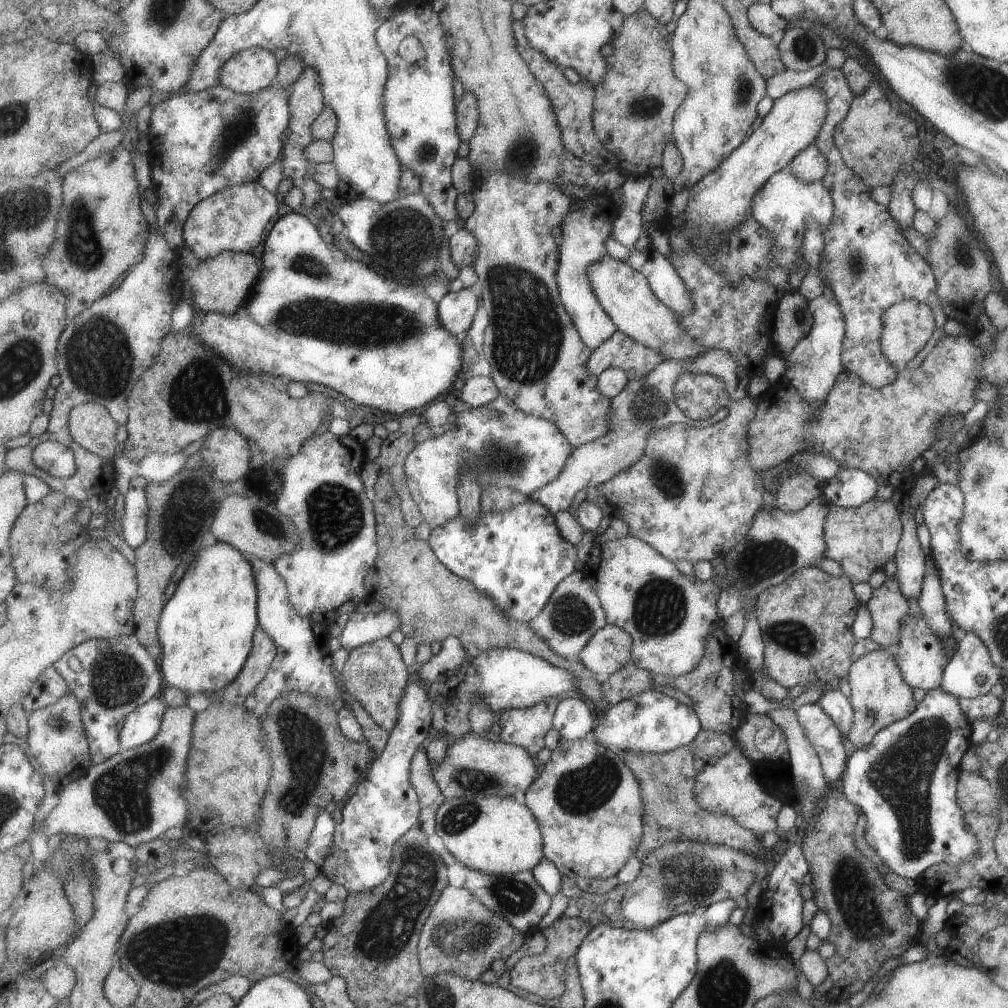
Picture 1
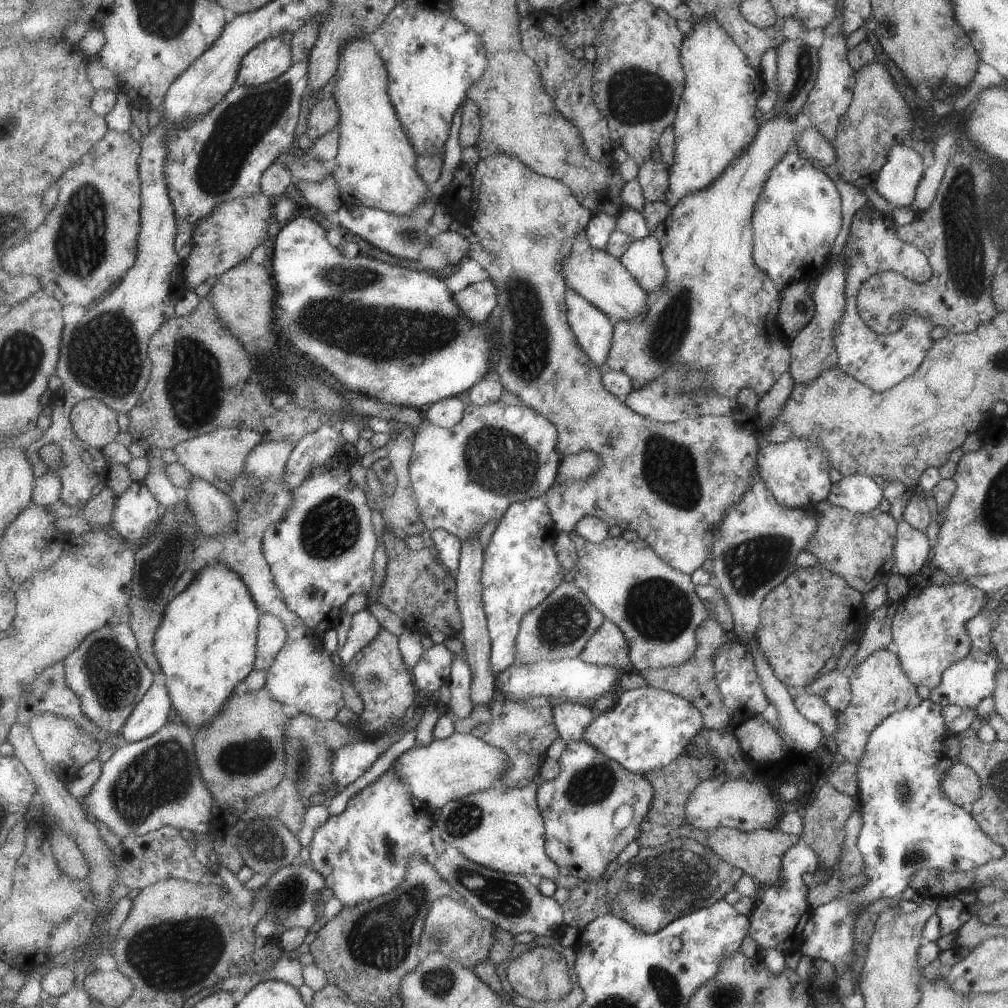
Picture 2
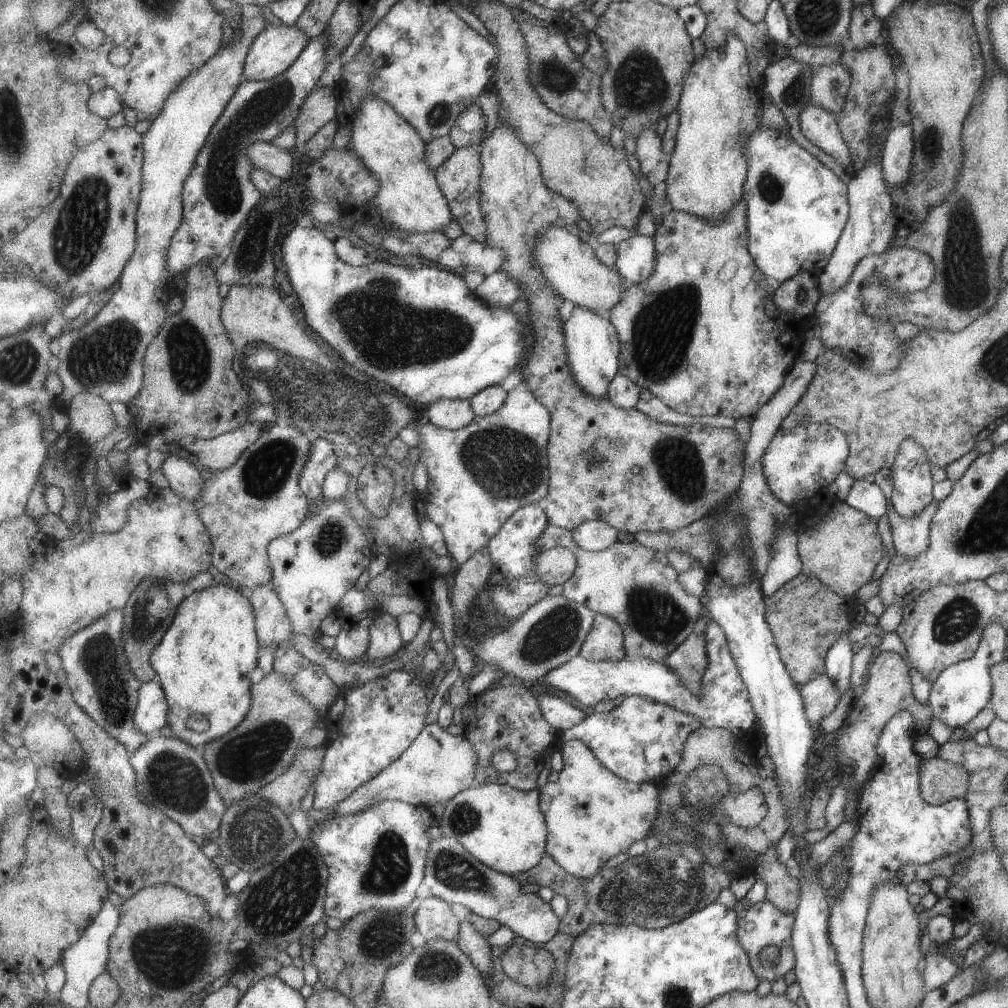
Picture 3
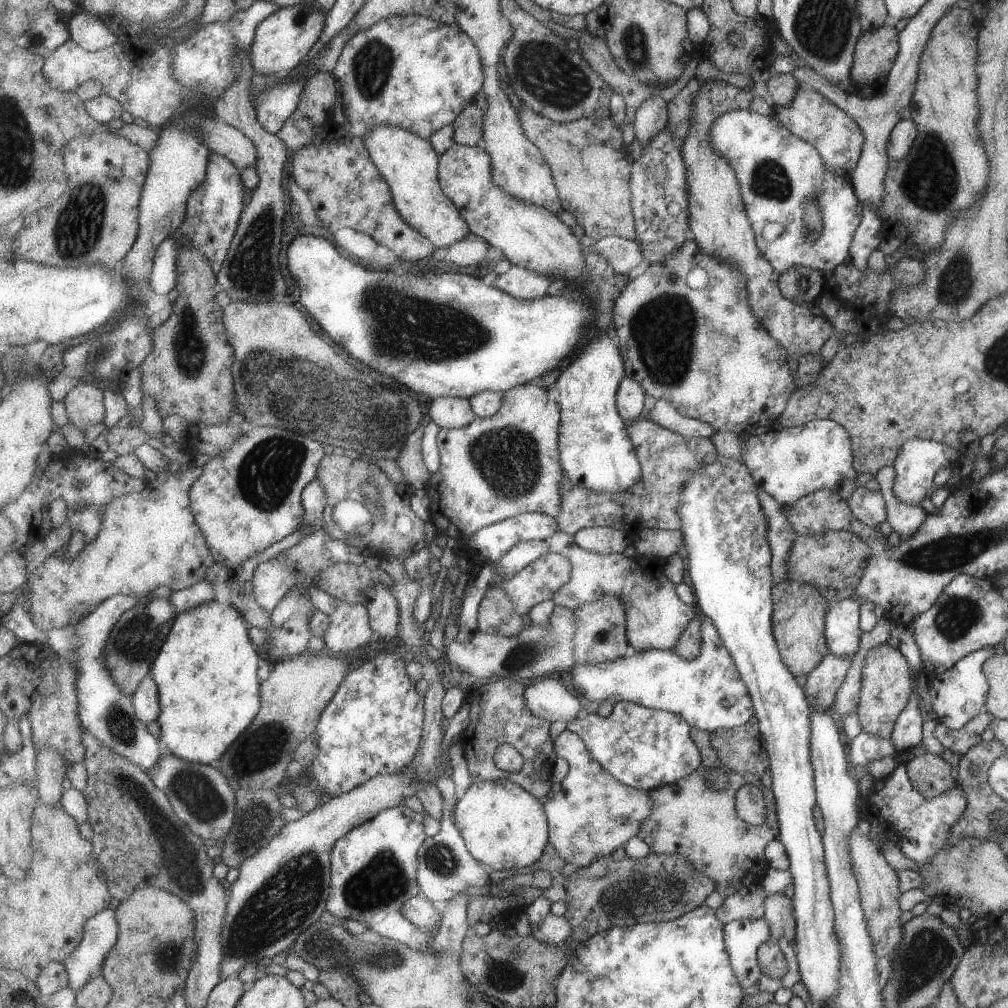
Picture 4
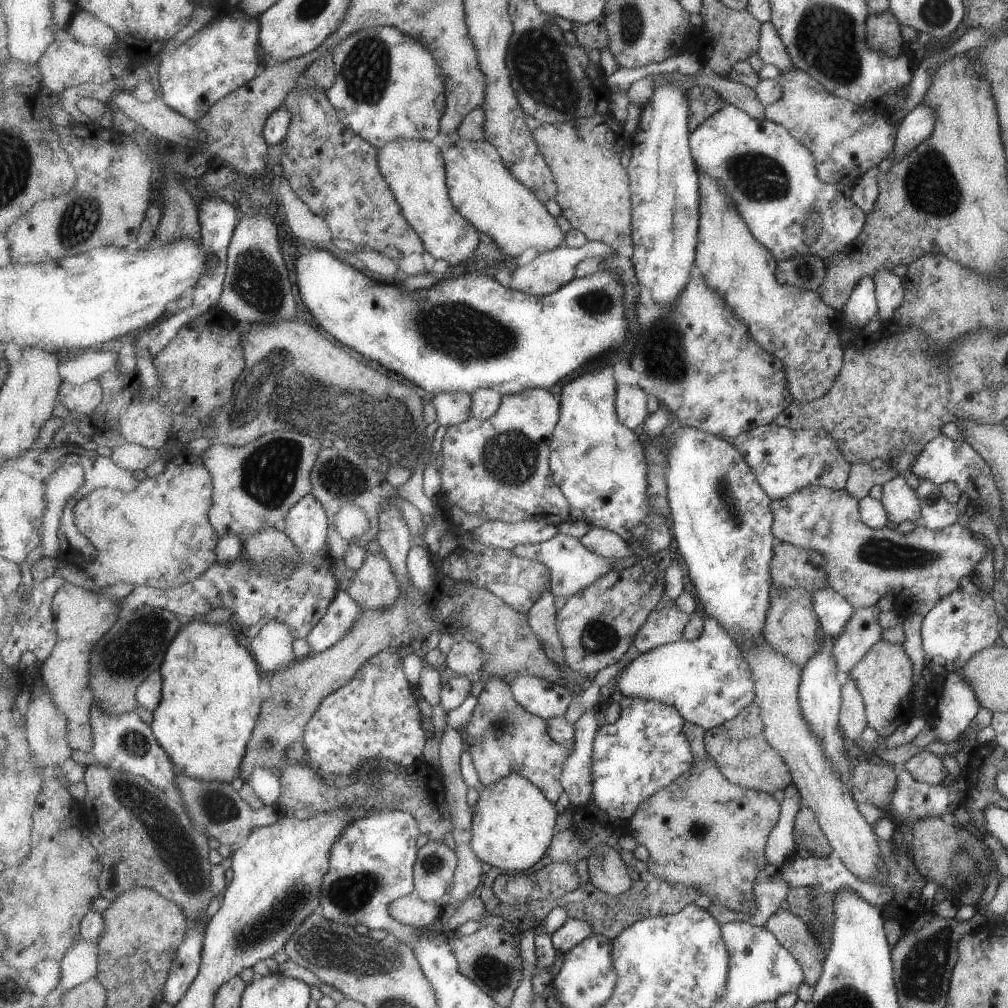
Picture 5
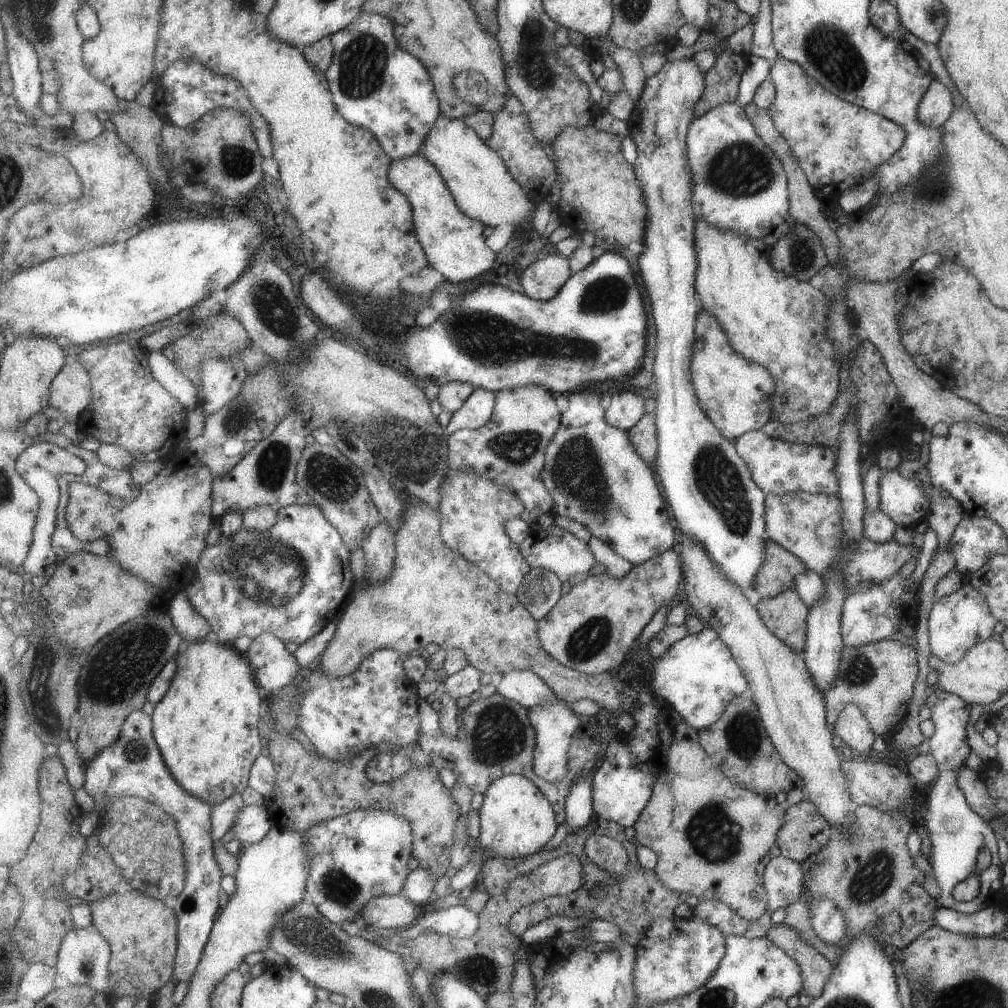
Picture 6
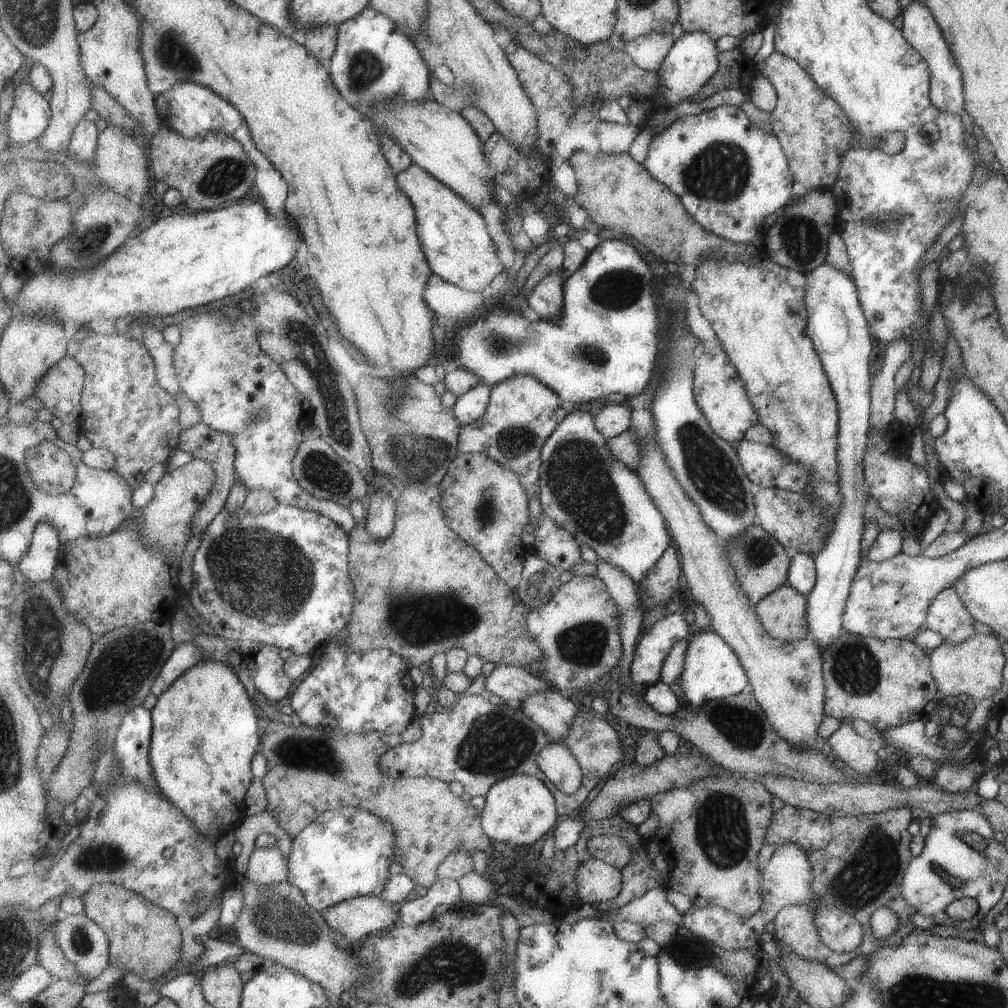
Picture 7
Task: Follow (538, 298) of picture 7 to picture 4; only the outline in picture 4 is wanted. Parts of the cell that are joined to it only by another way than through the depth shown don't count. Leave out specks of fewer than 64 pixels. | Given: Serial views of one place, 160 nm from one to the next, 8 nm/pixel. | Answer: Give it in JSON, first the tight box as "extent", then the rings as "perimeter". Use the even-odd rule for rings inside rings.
{"extent":[492,236,645,300],"perimeter":[[[609,236],[596,241],[587,252],[604,256],[616,273],[627,277],[645,259],[641,242],[619,236]],[[512,265],[508,272],[501,274],[493,282],[492,286],[499,288],[516,298],[535,300],[548,295],[549,286],[555,276],[545,276],[539,274],[531,268]]]}

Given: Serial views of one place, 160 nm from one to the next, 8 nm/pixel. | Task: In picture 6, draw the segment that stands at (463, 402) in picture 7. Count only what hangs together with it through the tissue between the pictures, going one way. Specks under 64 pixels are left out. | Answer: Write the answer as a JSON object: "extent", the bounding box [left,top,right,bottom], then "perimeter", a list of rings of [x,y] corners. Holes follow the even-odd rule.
{"extent":[446,388,496,436],"perimeter":[[[477,388],[475,393],[455,412],[446,427],[446,434],[451,436],[460,429],[479,429],[489,423],[494,416],[496,393]]]}

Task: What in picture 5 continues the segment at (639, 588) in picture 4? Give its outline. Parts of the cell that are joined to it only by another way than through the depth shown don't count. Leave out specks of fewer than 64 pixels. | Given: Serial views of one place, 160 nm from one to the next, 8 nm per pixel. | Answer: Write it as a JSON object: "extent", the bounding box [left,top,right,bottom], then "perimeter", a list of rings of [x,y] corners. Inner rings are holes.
{"extent":[513,534,692,653],"perimeter":[[[555,534],[553,538],[543,543],[521,544],[513,549],[513,553],[523,559],[537,560],[551,570],[552,588],[550,591],[555,596],[564,597],[566,600],[584,590],[587,586],[600,580],[607,572],[613,571],[613,560],[592,552],[580,539],[565,534]],[[665,597],[639,629],[634,646],[641,653],[646,653],[667,643],[677,642],[684,638],[686,626],[692,618],[692,615],[679,610],[676,600]]]}

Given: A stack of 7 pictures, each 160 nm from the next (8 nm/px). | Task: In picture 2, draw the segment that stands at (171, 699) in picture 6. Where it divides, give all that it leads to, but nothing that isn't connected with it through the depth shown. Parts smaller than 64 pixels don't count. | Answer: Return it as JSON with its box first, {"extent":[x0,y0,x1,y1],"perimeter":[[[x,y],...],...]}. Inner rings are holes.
{"extent":[156,562,262,729],"perimeter":[[[221,562],[208,564],[196,572],[195,580],[178,594],[166,608],[166,616],[156,636],[156,655],[162,666],[161,679],[169,689],[172,703],[178,718],[191,729],[201,728],[220,715],[235,687],[245,680],[256,665],[257,628],[260,625],[262,611],[257,608],[255,597],[251,594],[246,580]]]}

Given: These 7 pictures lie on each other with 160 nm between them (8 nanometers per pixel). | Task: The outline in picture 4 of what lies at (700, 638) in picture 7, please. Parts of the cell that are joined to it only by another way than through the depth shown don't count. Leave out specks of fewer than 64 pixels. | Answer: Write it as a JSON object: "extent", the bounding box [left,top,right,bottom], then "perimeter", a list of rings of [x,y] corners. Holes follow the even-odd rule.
{"extent":[568,617,755,732],"perimeter":[[[706,617],[702,624],[702,646],[699,656],[693,660],[687,660],[685,656],[679,656],[675,648],[670,650],[651,649],[636,652],[630,658],[623,658],[601,664],[581,664],[568,672],[569,682],[585,697],[587,704],[593,707],[613,700],[616,704],[620,701],[630,701],[653,709],[662,709],[673,712],[677,716],[683,716],[692,728],[699,728],[703,731],[716,732],[723,728],[736,728],[747,724],[754,719],[755,708],[750,689],[743,681],[742,673],[731,652],[723,643],[717,626],[712,619]]]}

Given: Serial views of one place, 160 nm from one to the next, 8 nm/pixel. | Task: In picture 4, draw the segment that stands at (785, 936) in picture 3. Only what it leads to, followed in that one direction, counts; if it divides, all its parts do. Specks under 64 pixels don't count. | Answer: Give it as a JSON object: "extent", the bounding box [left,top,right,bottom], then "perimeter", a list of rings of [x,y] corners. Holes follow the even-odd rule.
{"extent":[724,919,801,998],"perimeter":[[[738,919],[732,921],[724,928],[724,936],[726,937],[726,944],[728,952],[730,953],[730,960],[735,976],[739,978],[747,998],[751,995],[765,995],[770,998],[780,988],[789,989],[793,984],[800,981],[801,974],[799,974],[799,966],[797,966],[796,950],[794,946],[786,942],[783,937],[777,940],[777,944],[787,961],[787,970],[785,974],[779,979],[773,979],[763,974],[763,970],[759,968],[759,960],[757,960],[759,946],[765,943],[770,936],[770,931],[764,919]]]}

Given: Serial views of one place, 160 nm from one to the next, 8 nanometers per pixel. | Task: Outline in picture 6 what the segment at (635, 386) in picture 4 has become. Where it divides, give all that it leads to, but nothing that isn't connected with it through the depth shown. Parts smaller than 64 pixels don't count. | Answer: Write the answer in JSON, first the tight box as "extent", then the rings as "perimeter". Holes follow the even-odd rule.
{"extent":[606,392,645,432],"perimeter":[[[619,392],[612,396],[606,410],[607,424],[628,432],[645,416],[645,398],[635,392]]]}

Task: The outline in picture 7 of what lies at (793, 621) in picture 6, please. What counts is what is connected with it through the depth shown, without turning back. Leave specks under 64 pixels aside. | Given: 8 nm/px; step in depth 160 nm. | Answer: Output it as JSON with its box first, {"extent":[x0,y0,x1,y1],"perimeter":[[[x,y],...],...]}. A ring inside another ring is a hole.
{"extent":[756,584,809,642],"perimeter":[[[786,584],[767,595],[756,606],[756,612],[767,636],[794,642],[809,635],[806,620],[808,603],[805,595]]]}

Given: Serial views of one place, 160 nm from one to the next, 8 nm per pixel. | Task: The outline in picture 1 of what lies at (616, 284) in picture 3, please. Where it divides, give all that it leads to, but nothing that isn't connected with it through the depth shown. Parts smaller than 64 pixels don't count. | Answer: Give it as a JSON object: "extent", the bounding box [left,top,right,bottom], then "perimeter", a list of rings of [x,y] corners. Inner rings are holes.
{"extent":[588,255,710,361],"perimeter":[[[611,255],[595,261],[588,268],[594,293],[599,297],[607,314],[615,321],[617,328],[626,332],[640,345],[659,351],[667,359],[695,361],[710,350],[683,326],[682,321],[651,288],[650,280],[634,269],[629,262],[620,261]]]}

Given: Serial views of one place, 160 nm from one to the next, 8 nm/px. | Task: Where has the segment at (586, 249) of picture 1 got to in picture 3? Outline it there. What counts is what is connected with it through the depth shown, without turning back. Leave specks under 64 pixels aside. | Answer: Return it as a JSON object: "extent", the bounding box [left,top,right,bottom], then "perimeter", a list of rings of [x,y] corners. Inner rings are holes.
{"extent":[564,305,622,399],"perimeter":[[[570,305],[564,328],[568,361],[575,380],[587,394],[607,399],[612,380],[621,372],[622,342],[617,327],[610,318],[602,318],[587,307]]]}

